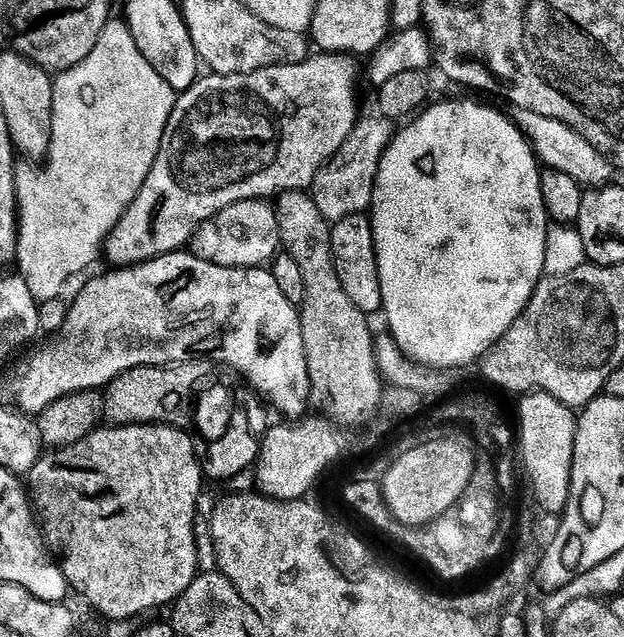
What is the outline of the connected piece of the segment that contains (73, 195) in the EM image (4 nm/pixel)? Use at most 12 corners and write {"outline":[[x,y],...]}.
{"outline":[[110,20],[124,80],[58,106],[50,202],[16,218],[39,304],[122,217],[175,91]]}

